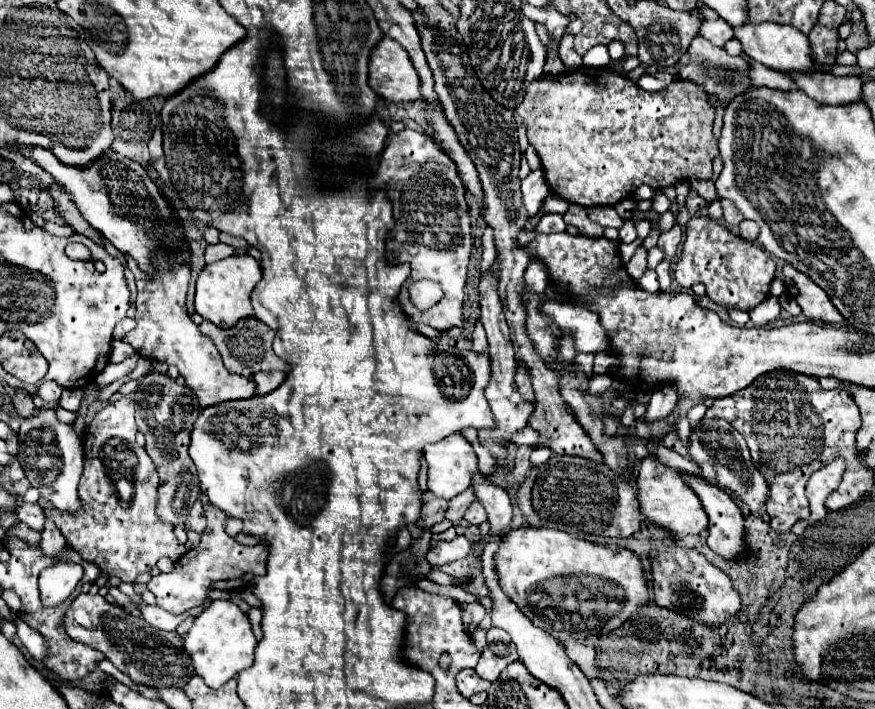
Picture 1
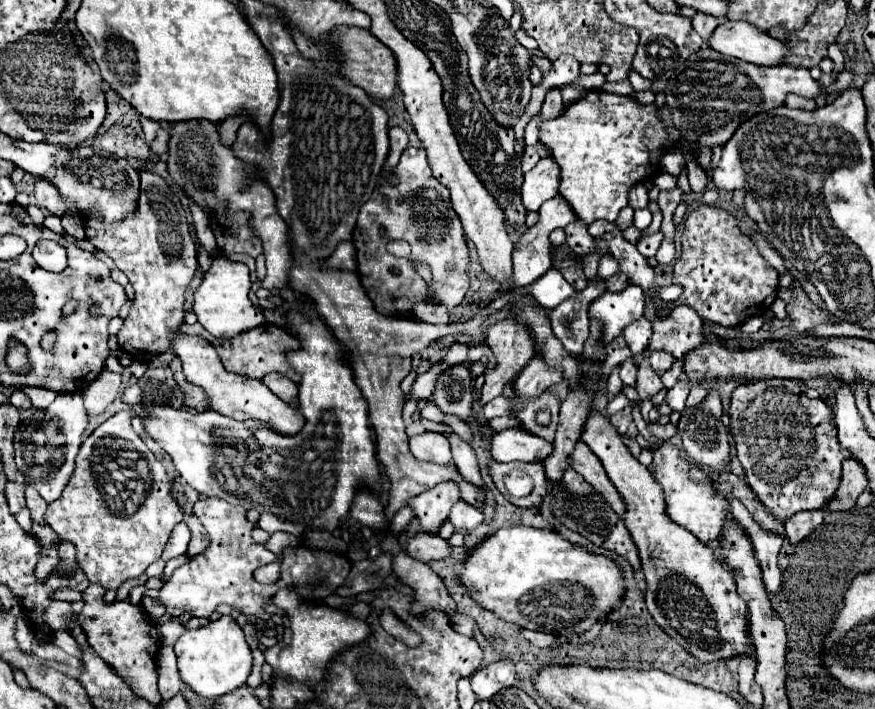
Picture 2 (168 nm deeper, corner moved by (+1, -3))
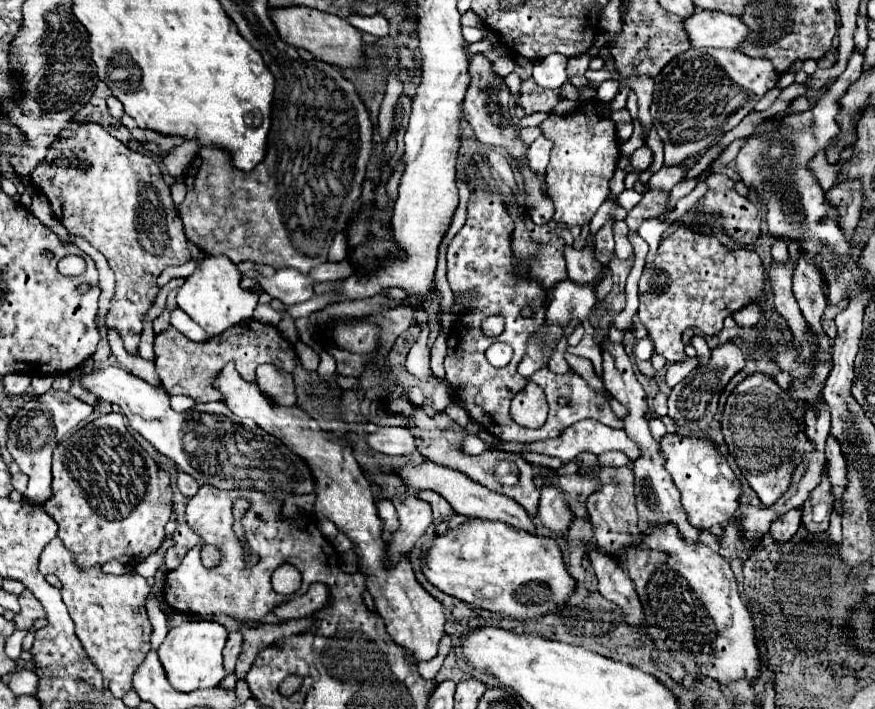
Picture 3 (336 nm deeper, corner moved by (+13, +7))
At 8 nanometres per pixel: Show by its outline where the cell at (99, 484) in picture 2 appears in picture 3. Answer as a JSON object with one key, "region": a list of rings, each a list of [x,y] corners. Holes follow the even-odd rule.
{"region":[[[120,413],[100,415],[98,419],[86,423],[74,435],[58,443],[52,459],[52,475],[52,497],[42,507],[58,523],[58,537],[74,555],[74,563],[80,569],[100,567],[112,559],[124,563],[124,555],[130,559],[130,563],[140,563],[148,555],[158,551],[166,537],[164,525],[172,515],[170,475],[162,473],[158,463],[128,433],[124,417]]]}

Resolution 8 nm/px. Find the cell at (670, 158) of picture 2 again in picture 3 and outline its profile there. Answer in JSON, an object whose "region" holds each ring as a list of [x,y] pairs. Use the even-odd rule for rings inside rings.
{"region":[[[642,145],[640,149],[634,151],[634,155],[632,155],[630,159],[624,159],[624,157],[622,157],[622,161],[618,163],[618,167],[624,169],[624,171],[628,171],[628,167],[634,167],[634,169],[644,171],[644,169],[648,169],[648,165],[652,163],[652,157],[654,157],[652,149],[650,149],[648,145]]]}

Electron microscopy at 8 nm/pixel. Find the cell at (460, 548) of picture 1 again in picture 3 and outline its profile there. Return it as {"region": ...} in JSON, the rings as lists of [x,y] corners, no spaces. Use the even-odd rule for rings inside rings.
{"region":[[[382,499],[378,503],[378,515],[382,517],[382,521],[386,521],[386,533],[382,533],[382,537],[386,537],[386,541],[390,541],[392,535],[394,535],[394,529],[400,527],[400,521],[398,521],[398,515],[396,515],[392,501]]]}

